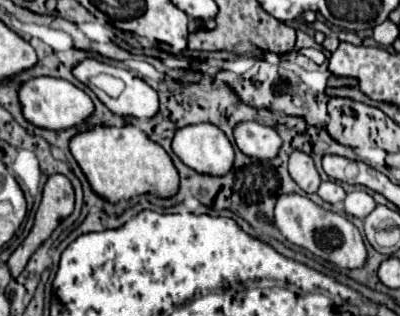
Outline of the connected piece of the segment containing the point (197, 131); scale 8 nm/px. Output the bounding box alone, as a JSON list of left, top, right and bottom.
[173,122,233,174]

